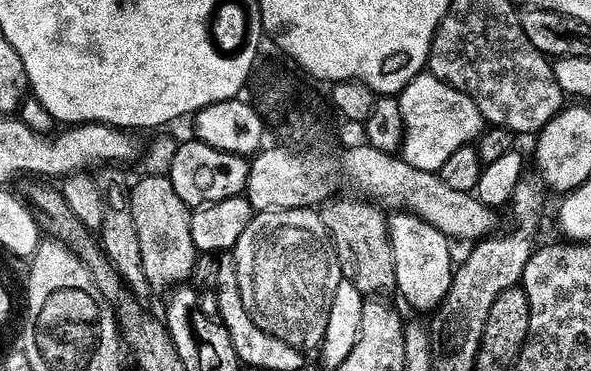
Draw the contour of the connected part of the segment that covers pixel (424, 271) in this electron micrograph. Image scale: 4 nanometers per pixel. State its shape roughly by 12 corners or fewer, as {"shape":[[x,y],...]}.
{"shape":[[396,213],[396,291],[416,311],[452,292],[447,235]]}

